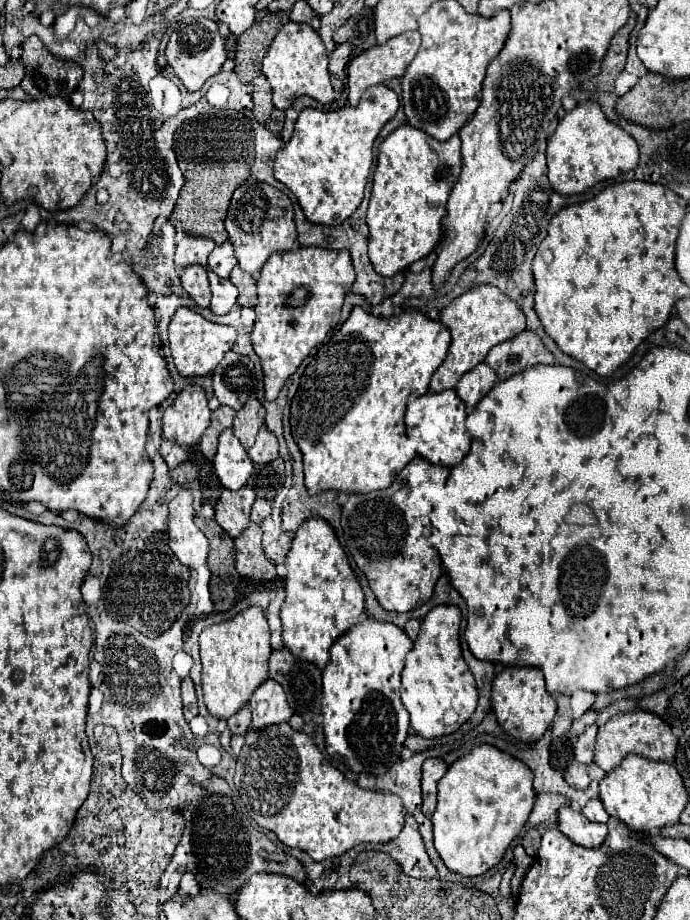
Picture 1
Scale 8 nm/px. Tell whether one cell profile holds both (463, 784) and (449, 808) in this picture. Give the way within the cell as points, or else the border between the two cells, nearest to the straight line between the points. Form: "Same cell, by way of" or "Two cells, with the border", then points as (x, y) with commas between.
Same cell, by way of (454, 796)

